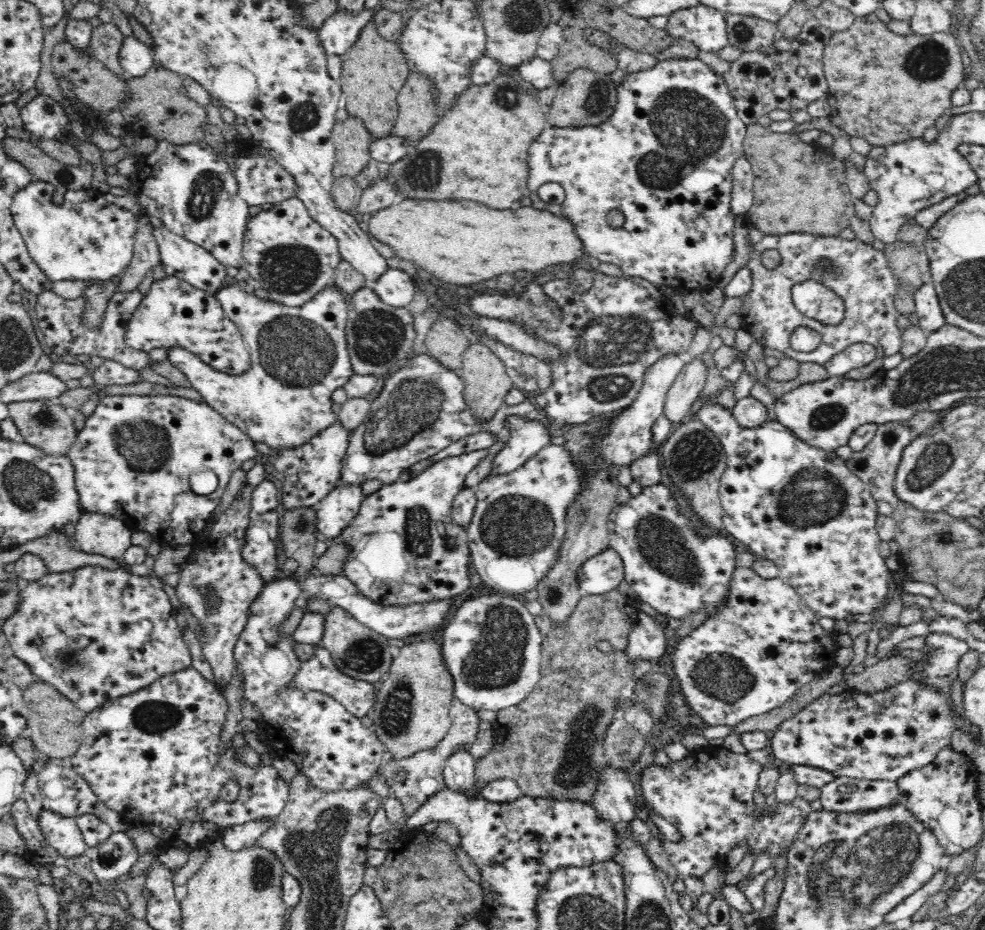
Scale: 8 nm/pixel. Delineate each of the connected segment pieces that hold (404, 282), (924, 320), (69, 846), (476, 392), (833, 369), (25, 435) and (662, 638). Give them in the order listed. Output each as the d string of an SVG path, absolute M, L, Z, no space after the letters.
M389 268L371 284L378 298L396 308L405 308L414 300L415 280L401 269Z
M932 282L923 284L914 294L914 310L918 315L919 327L934 333L943 328L947 322L940 308L937 292Z
M43 809L37 823L47 843L64 858L80 856L89 847L82 837L75 817L62 816Z
M480 342L470 344L464 350L462 366L456 371L458 376L462 377L463 396L473 415L481 422L492 420L492 416L505 403L505 396L513 387L512 379L506 372L503 362L484 343Z
M854 343L834 355L824 368L831 376L843 376L846 372L870 364L876 358L876 347L866 343Z
M20 400L7 404L9 417L18 427L22 441L40 447L49 455L65 455L73 445L77 431L74 420L66 412L66 408L56 400Z
M640 610L629 632L627 658L633 664L649 660L658 665L658 659L665 654L667 639L664 626Z

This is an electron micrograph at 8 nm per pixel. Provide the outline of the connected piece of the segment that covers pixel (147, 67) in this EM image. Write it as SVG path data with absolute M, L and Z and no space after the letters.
M133 36L126 38L125 48L119 54L122 68L132 77L147 74L155 64L153 50Z

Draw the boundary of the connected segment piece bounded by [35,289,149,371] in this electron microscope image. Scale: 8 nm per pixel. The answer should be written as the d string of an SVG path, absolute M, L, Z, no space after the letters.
M138 289L131 291L118 291L112 294L112 298L106 304L106 313L102 326L98 330L92 330L82 323L85 311L85 298L83 295L74 300L62 298L54 291L46 291L37 295L35 304L37 328L44 336L44 340L52 348L52 356L70 356L88 354L88 356L103 356L104 359L112 359L128 368L140 371L148 367L149 355L142 350L134 350L125 343L125 333L131 317L141 304L142 292Z

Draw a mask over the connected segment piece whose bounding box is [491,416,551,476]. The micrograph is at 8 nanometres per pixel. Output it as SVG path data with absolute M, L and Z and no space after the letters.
M506 416L504 425L510 431L510 438L506 441L504 448L493 458L492 476L508 474L508 472L520 468L524 462L528 462L532 456L536 456L538 450L542 450L550 444L551 437L548 434L548 428L540 424L537 419L531 420L531 418L524 418L523 416Z

